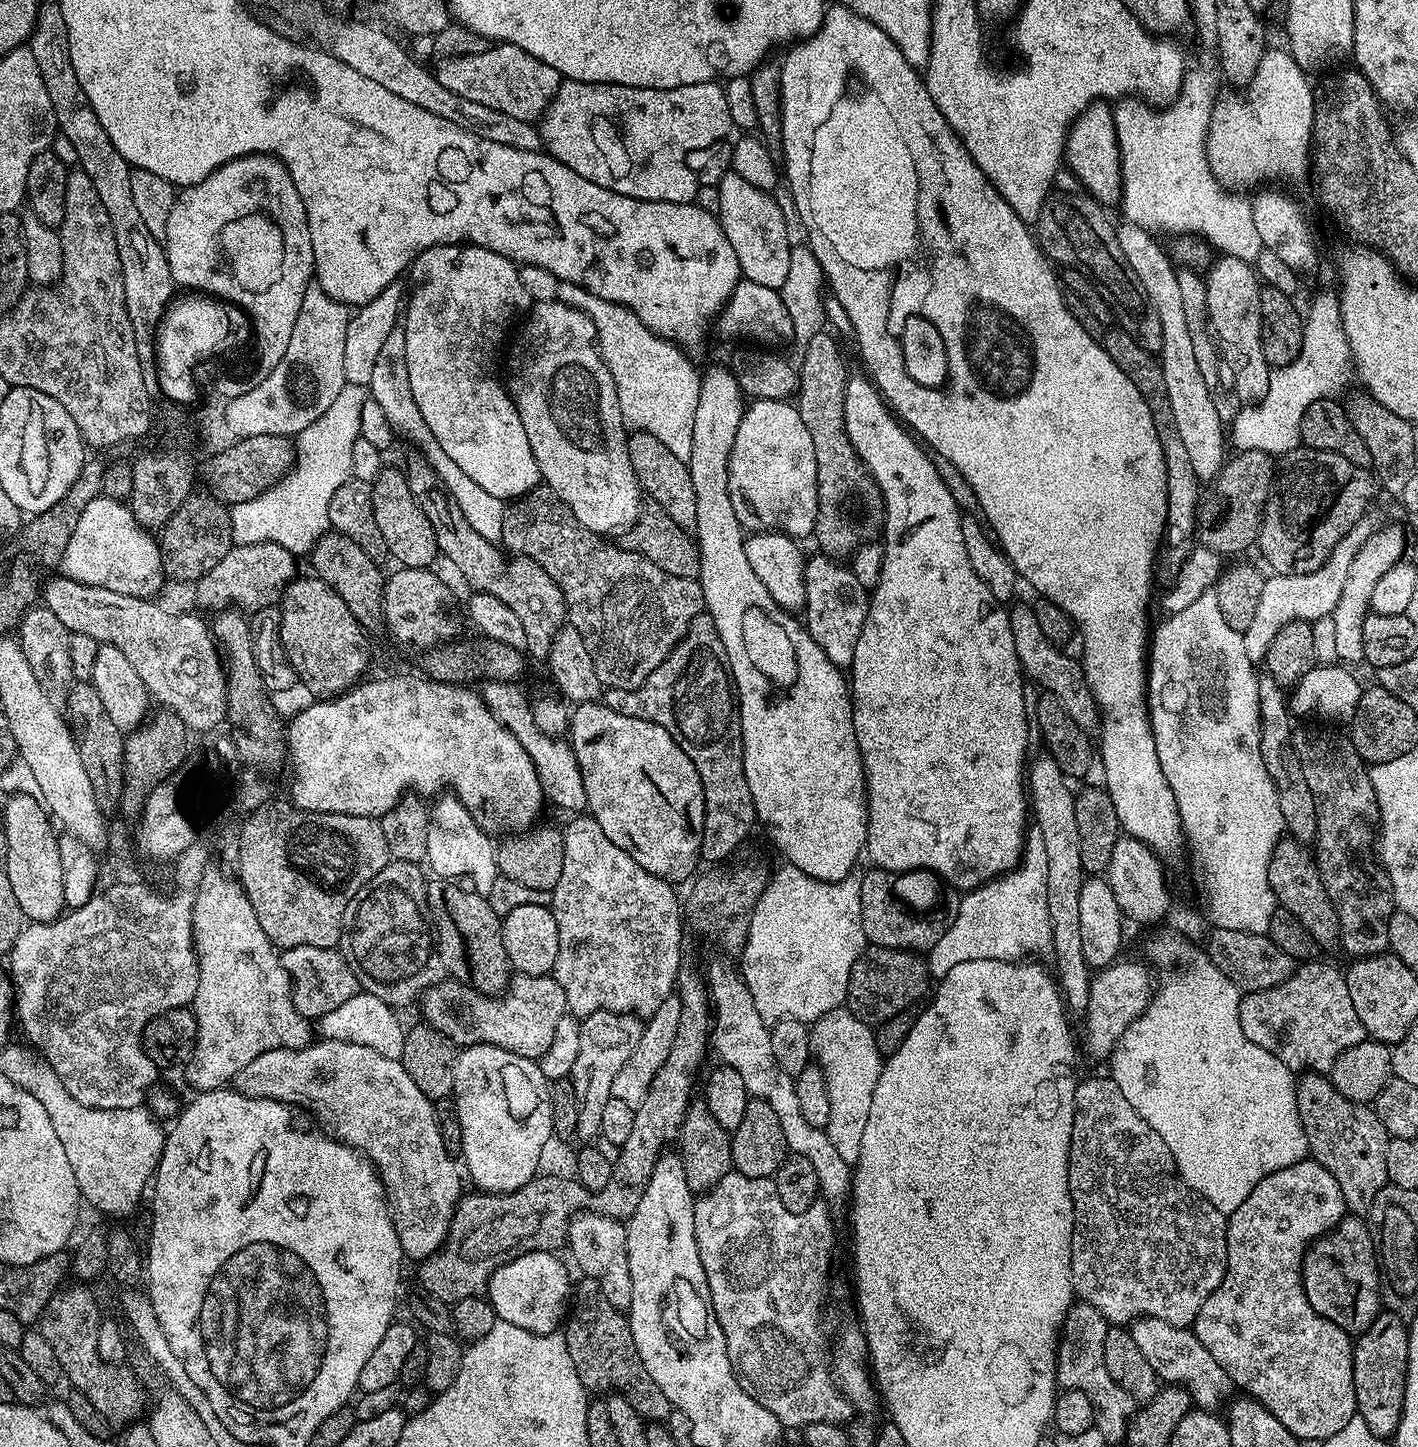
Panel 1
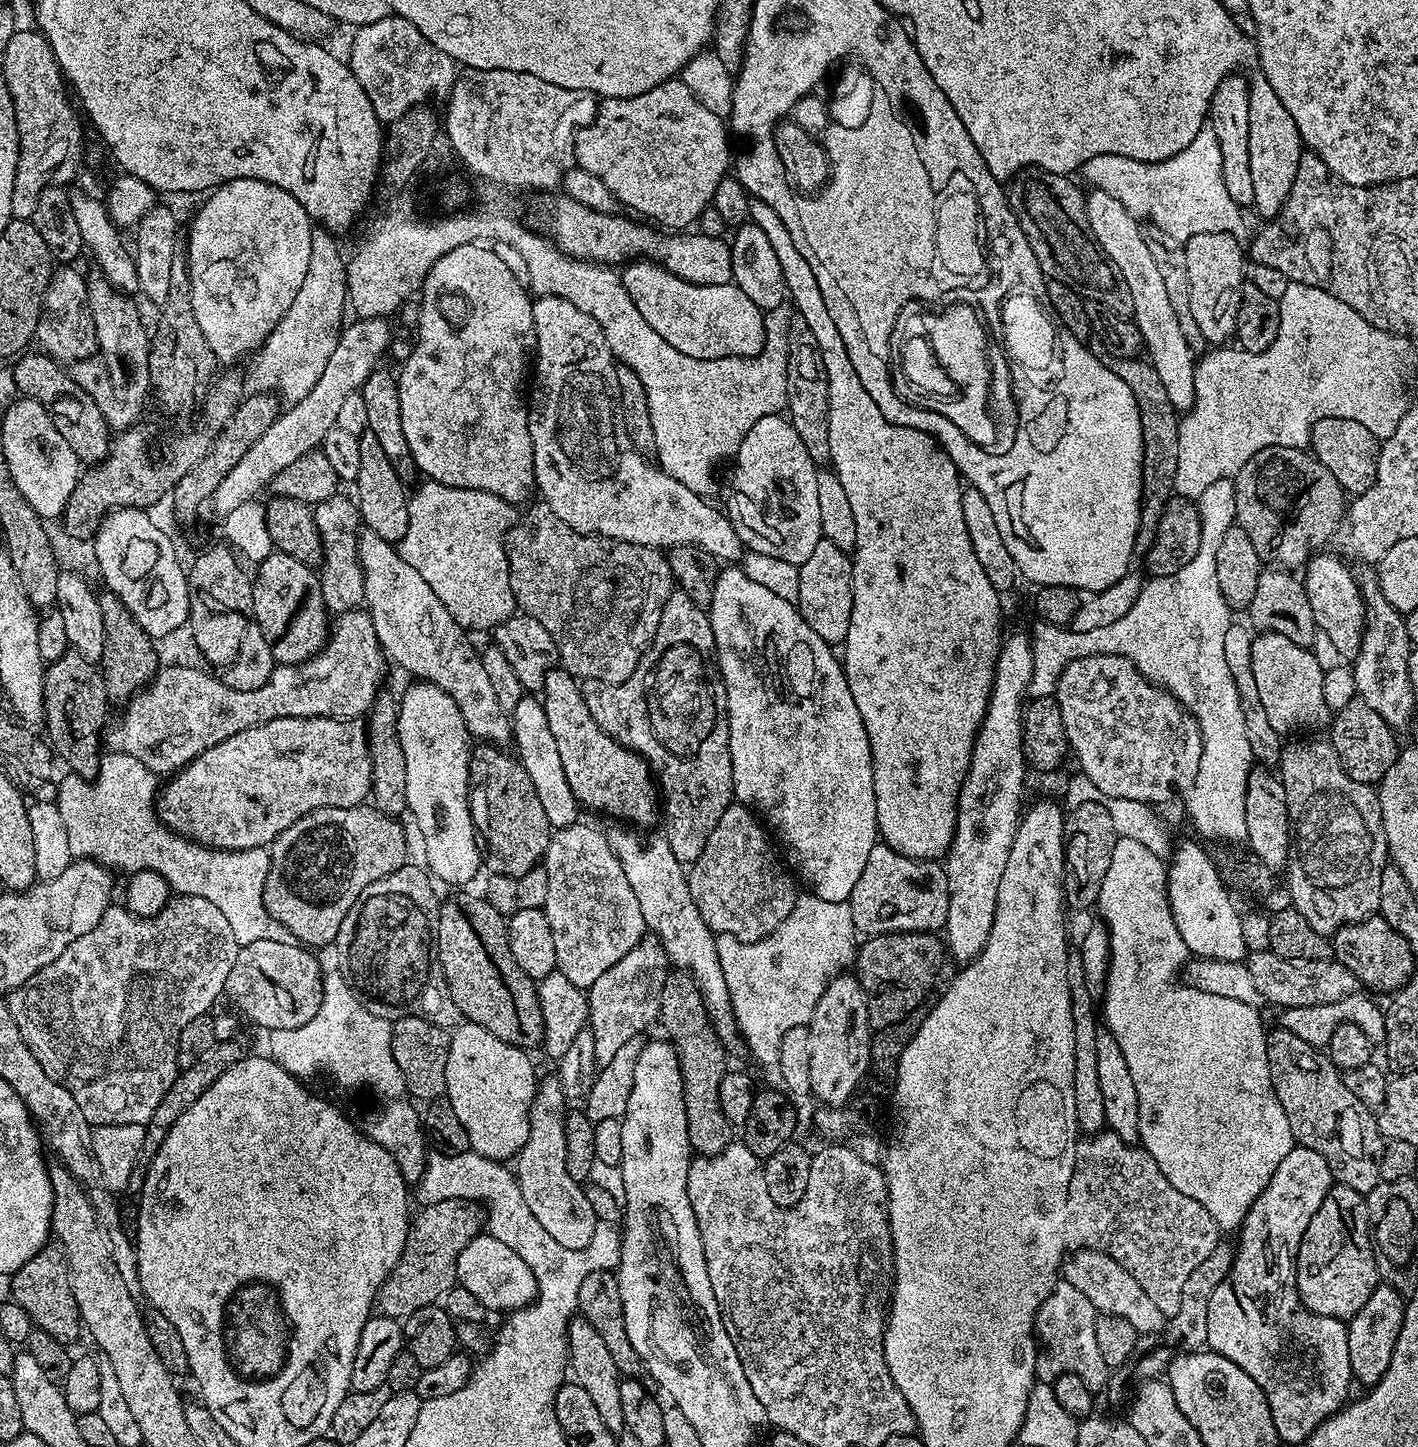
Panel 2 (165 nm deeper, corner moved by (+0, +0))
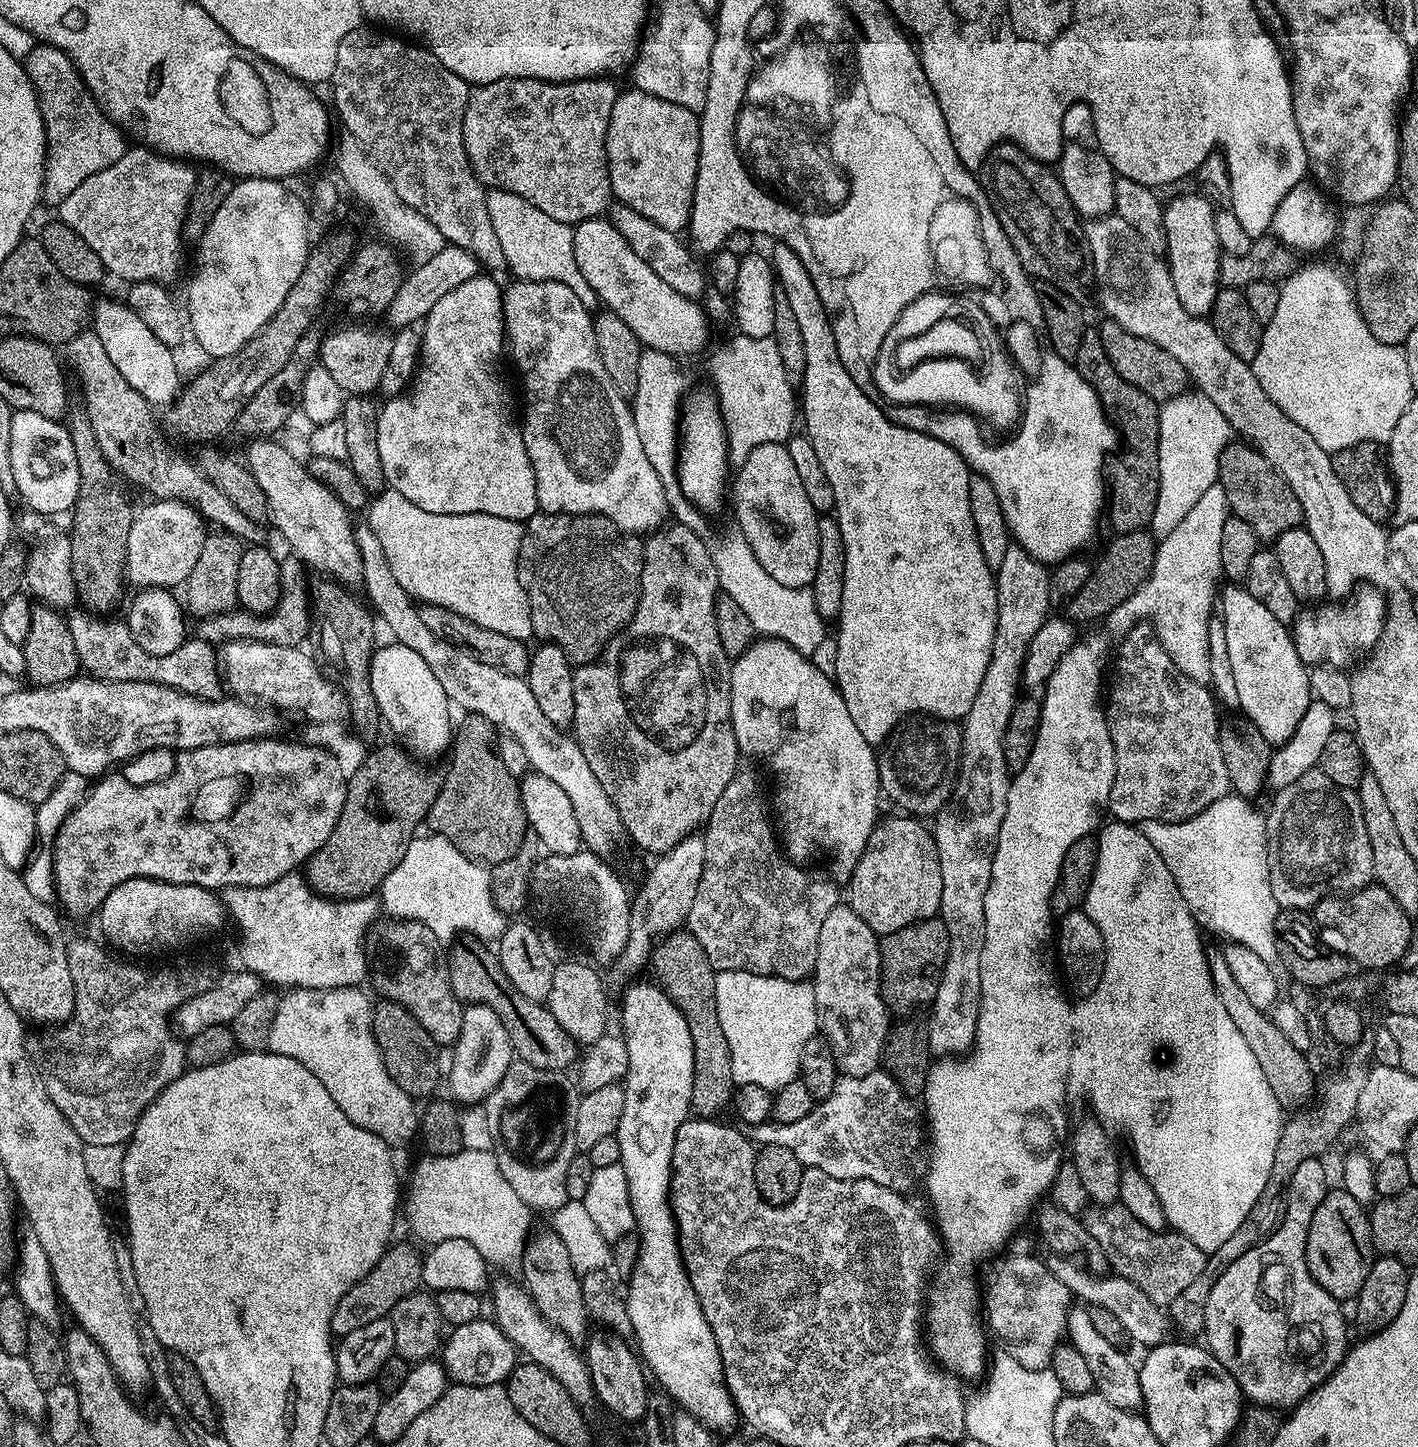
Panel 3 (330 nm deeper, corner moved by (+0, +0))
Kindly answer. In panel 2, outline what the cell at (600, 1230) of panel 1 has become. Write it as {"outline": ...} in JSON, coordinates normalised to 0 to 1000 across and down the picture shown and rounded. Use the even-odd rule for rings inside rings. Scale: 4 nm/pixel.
{"outline":[[[388,742],[379,751],[375,760],[375,766],[372,768],[372,786],[362,800],[362,812],[364,819],[367,820],[368,828],[379,842],[382,850],[391,856],[391,858],[402,864],[413,862],[420,849],[419,833],[416,833],[415,824],[402,811],[399,811],[399,781],[398,772],[399,760],[395,753],[394,745]]]}

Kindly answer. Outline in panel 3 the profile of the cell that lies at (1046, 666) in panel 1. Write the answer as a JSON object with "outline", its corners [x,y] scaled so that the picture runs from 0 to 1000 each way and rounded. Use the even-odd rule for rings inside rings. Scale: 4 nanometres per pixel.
{"outline":[[[801,430],[798,432],[799,434],[793,440],[790,445],[790,451],[787,453],[787,465],[783,465],[784,476],[780,478],[780,494],[781,496],[781,504],[783,510],[786,513],[786,521],[787,522],[787,534],[786,535],[786,543],[783,546],[781,560],[785,561],[788,567],[794,569],[804,571],[807,567],[815,566],[819,567],[831,567],[839,566],[840,564],[850,560],[855,554],[859,554],[862,550],[867,549],[867,543],[866,541],[866,533],[865,527],[862,527],[862,516],[860,515],[860,498],[861,496],[858,495],[859,484],[853,478],[852,473],[846,473],[844,470],[839,470],[829,462],[829,458],[827,456],[822,449],[822,446],[818,443],[815,434],[810,430]]]}

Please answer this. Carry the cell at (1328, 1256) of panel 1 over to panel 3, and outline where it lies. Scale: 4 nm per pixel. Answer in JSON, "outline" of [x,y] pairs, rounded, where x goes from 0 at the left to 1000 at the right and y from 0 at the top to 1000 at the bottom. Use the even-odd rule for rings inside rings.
{"outline":[[[937,822],[924,846],[920,868],[925,883],[941,898],[950,900],[958,896],[969,870],[968,844],[963,833],[949,823]]]}

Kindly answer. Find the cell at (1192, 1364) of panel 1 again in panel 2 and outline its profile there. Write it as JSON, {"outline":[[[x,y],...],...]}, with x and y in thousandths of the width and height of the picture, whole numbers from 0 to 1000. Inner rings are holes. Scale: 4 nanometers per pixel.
{"outline":[[[759,862],[757,866],[757,868],[755,866],[749,874],[750,887],[757,889],[757,891],[760,891],[762,894],[766,894],[769,903],[772,903],[775,909],[794,911],[794,914],[797,914],[797,916],[800,916],[803,922],[822,920],[822,910],[819,908],[819,905],[817,905],[816,901],[810,896],[808,891],[803,889],[800,880],[788,875],[788,872],[786,872],[786,869],[783,869],[779,865]]]}

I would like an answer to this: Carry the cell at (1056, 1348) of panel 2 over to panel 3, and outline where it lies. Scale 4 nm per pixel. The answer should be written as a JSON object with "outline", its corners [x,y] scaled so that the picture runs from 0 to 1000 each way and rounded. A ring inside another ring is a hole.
{"outline":[[[711,868],[709,871],[703,870],[702,874],[700,876],[700,880],[697,882],[697,909],[695,907],[695,918],[698,921],[699,925],[705,928],[705,931],[707,934],[712,936],[712,938],[718,938],[718,941],[721,941],[721,944],[724,944],[726,947],[732,947],[733,945],[738,945],[742,942],[742,936],[743,933],[751,925],[753,920],[753,907],[757,903],[757,896],[754,890],[749,889],[749,886],[746,886],[746,883],[743,883],[743,880],[739,876],[738,873],[736,870],[730,871],[728,868]]]}

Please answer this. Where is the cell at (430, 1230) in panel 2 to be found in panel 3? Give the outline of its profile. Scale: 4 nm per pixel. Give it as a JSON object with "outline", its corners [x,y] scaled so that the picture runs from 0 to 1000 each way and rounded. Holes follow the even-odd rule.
{"outline":[[[277,859],[274,865],[269,867],[269,869],[265,873],[264,878],[261,878],[261,880],[258,880],[258,883],[255,883],[250,889],[247,889],[247,891],[244,891],[241,900],[238,900],[234,912],[235,924],[241,925],[244,922],[252,919],[252,916],[259,916],[260,914],[264,912],[272,912],[284,896],[288,896],[297,889],[296,881],[298,877],[299,872],[295,865],[293,866],[288,860]]]}

